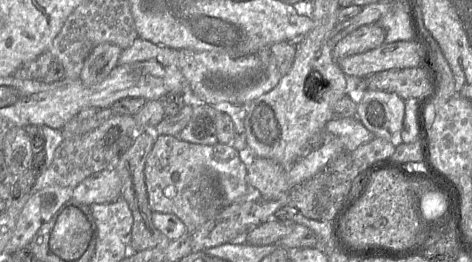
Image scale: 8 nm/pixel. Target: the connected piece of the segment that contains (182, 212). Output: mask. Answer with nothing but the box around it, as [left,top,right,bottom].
[144,136,250,232]

